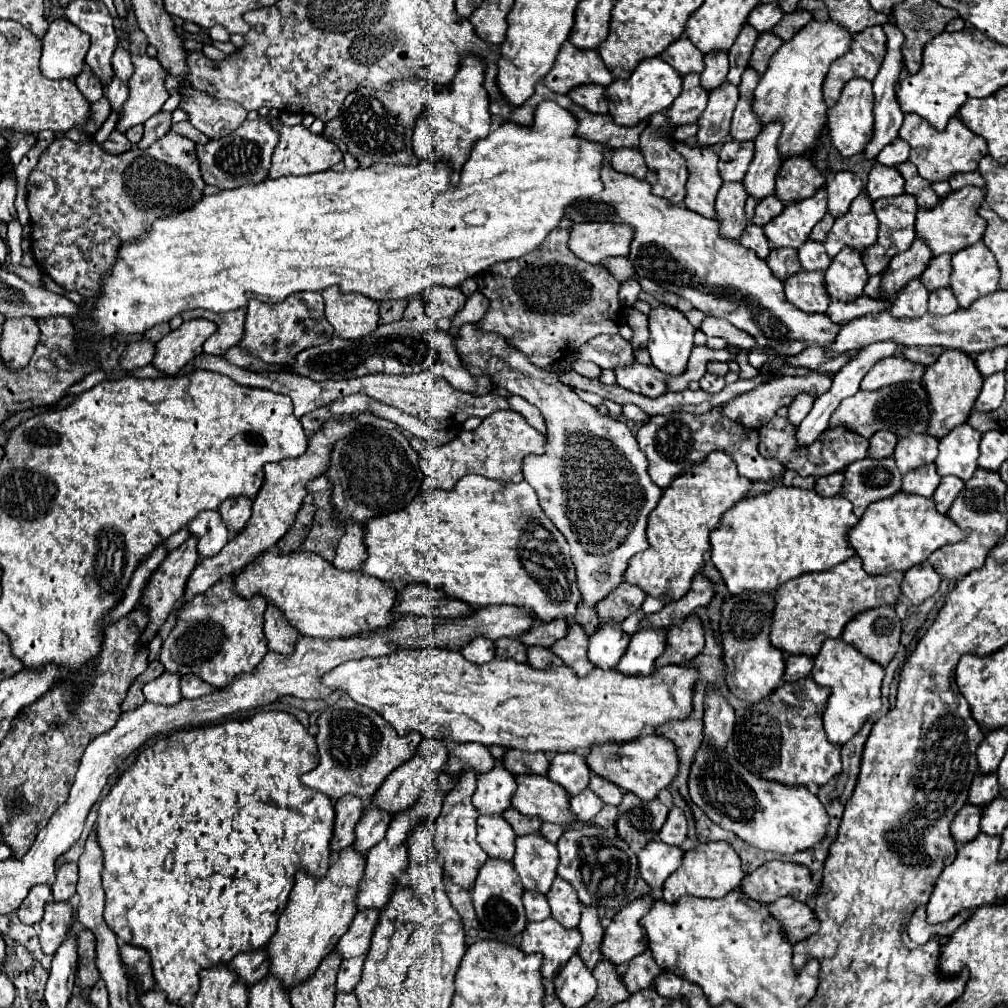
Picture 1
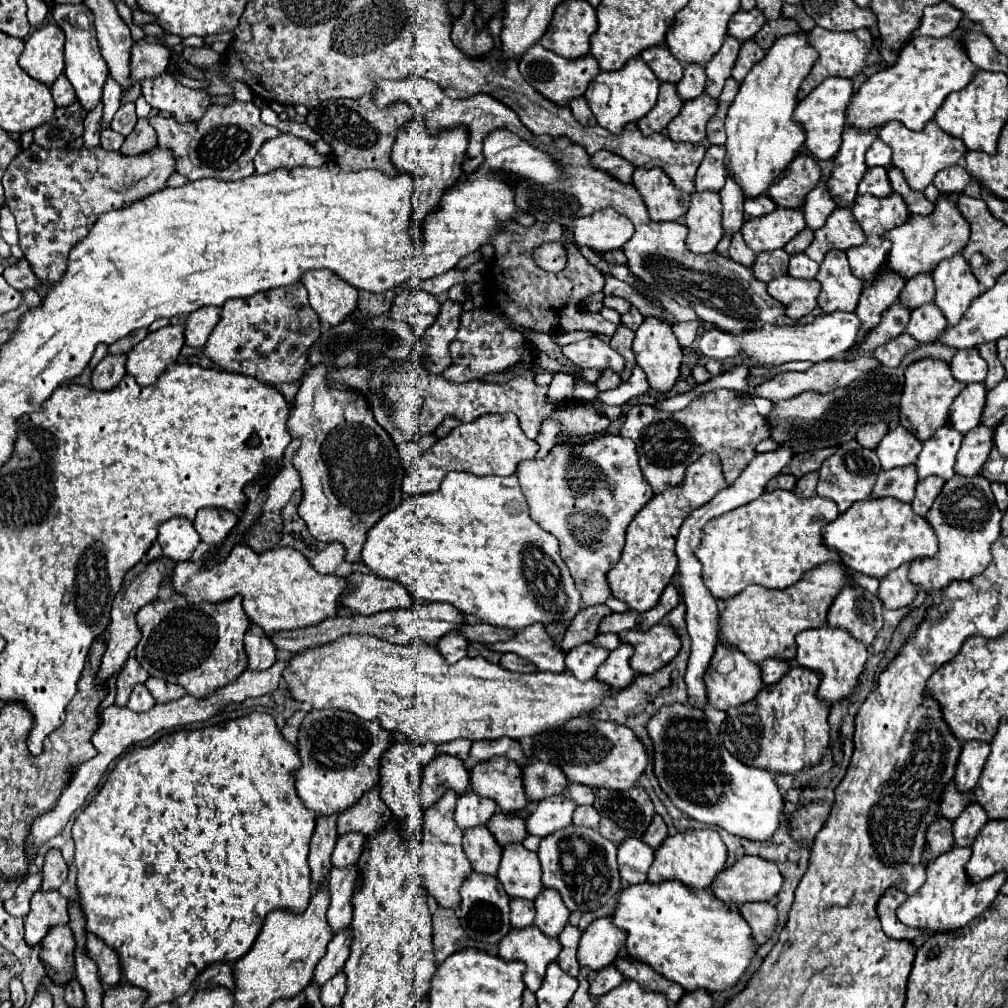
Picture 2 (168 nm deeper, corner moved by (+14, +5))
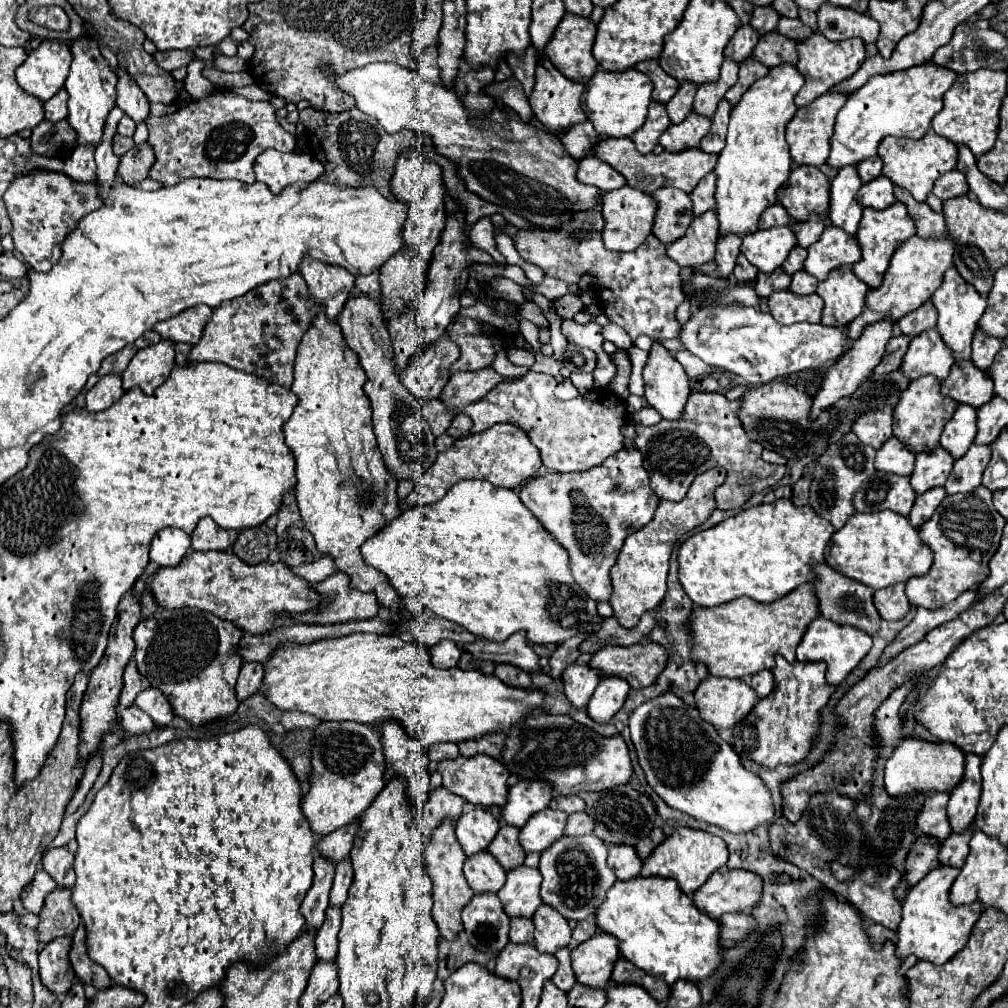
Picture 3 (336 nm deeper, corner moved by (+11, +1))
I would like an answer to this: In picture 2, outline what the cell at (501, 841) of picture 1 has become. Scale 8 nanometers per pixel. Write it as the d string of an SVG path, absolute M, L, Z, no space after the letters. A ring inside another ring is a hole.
M487 826L471 828L469 832L465 832L463 848L475 872L491 874L491 876L497 874L497 868L501 862L501 846L497 846L493 836L489 836Z

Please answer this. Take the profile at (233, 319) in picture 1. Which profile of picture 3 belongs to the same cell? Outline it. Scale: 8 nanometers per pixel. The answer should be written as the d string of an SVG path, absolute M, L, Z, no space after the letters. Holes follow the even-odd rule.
M200 304L196 308L188 308L188 312L180 312L180 316L172 316L172 320L164 320L152 328L160 334L162 340L196 344L202 336L202 330L212 314L212 308Z

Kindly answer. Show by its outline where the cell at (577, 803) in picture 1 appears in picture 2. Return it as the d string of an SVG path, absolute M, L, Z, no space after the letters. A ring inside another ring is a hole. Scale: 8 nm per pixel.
M557 794L549 796L541 802L537 802L535 810L527 818L527 832L535 836L549 836L559 828L565 828L571 824L571 816L575 812L577 804L569 800L569 796Z

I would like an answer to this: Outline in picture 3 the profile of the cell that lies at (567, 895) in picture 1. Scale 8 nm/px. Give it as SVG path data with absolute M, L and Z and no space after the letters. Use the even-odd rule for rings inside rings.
M542 904L536 910L532 922L534 922L536 950L540 950L544 954L554 954L556 950L568 946L568 942L572 938L572 930L570 930L566 918L560 916L560 912Z

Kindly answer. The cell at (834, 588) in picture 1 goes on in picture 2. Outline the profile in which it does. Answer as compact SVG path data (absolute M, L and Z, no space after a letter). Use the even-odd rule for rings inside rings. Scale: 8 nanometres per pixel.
M829 562L809 570L793 588L771 590L761 586L749 586L745 592L725 600L725 610L719 614L721 640L741 650L751 662L761 664L765 658L793 660L797 644L795 636L809 628L825 626L827 612L841 592L841 588L855 586L849 568L839 562Z

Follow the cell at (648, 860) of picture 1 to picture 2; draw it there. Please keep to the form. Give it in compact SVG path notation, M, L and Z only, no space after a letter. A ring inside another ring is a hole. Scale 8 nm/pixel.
M629 838L619 844L619 854L617 854L619 874L625 882L637 884L637 886L623 888L617 910L613 914L613 924L629 934L627 952L635 960L647 962L653 970L661 972L667 980L681 984L687 992L705 990L713 994L713 992L731 990L749 968L753 960L753 952L757 952L757 944L753 944L749 924L741 916L739 908L725 904L723 900L717 900L717 896L713 896L709 888L693 892L691 888L685 888L685 884L677 884L677 880L665 884L647 882L647 870L653 864L653 858L655 858L655 850L649 848L649 844L645 844L639 838Z

